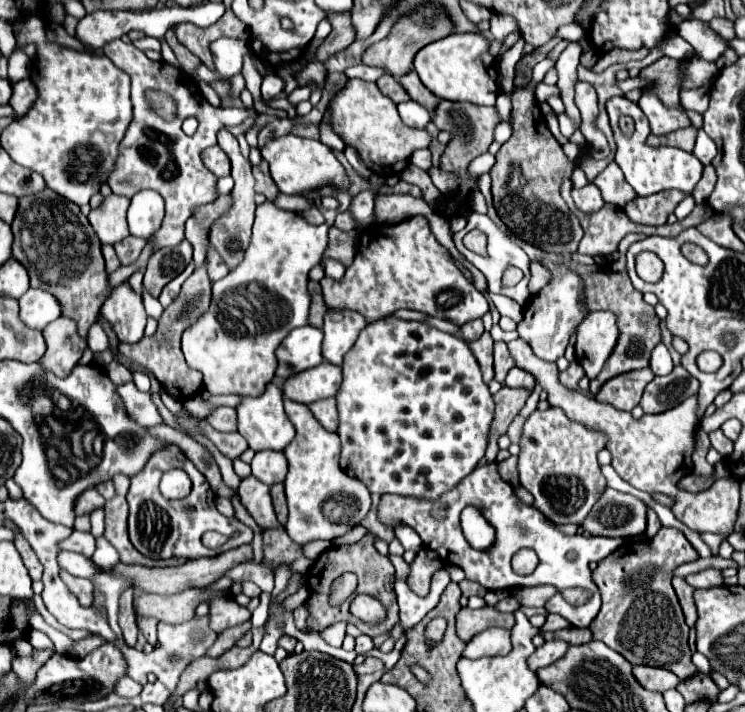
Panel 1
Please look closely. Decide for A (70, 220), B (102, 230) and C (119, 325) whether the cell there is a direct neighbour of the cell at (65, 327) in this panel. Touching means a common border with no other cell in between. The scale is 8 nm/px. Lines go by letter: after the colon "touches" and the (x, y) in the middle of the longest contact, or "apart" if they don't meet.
A: touches (76, 325)
B: apart
C: apart

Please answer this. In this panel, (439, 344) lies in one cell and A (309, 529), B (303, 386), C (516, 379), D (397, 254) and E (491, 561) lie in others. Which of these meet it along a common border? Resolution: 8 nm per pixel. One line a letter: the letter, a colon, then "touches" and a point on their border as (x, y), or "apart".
A: touches (345, 471)
B: touches (341, 382)
C: apart
D: touches (379, 318)
E: touches (428, 498)

